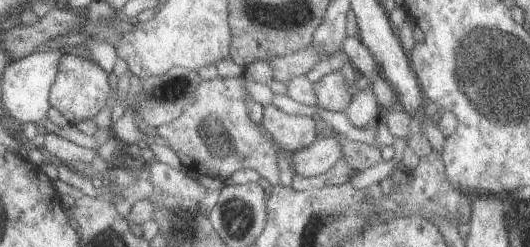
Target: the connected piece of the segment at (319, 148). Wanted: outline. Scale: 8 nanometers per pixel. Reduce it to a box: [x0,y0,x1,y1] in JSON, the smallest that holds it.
[284,136,343,177]

